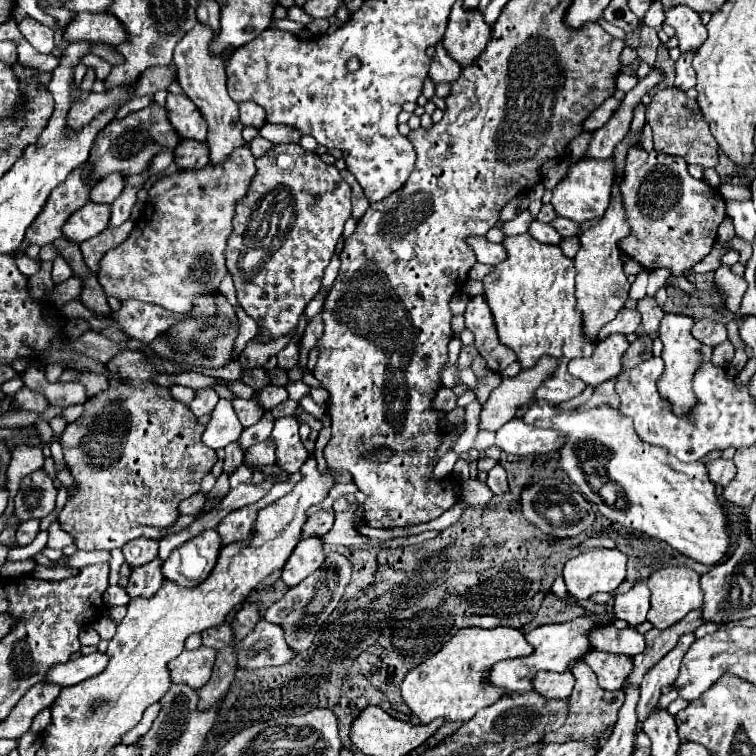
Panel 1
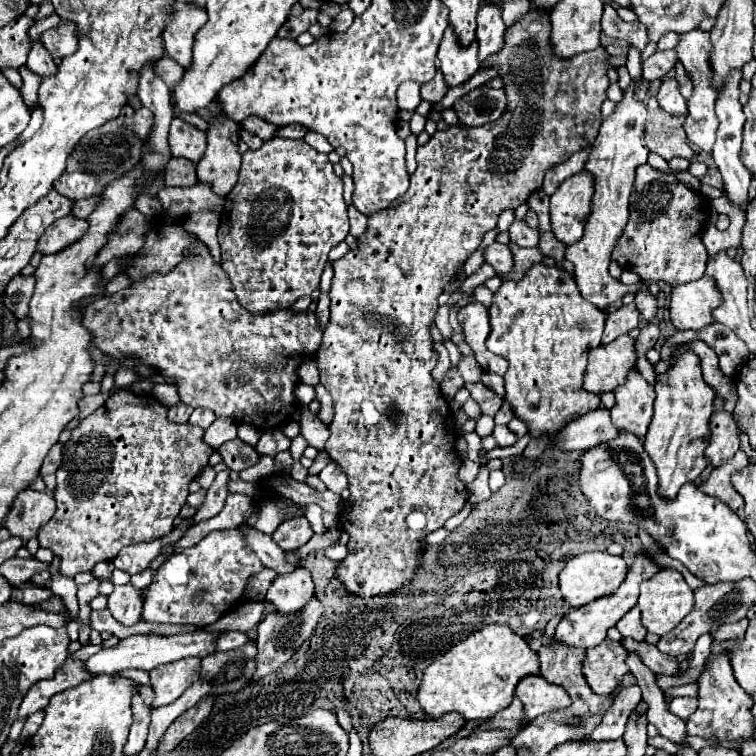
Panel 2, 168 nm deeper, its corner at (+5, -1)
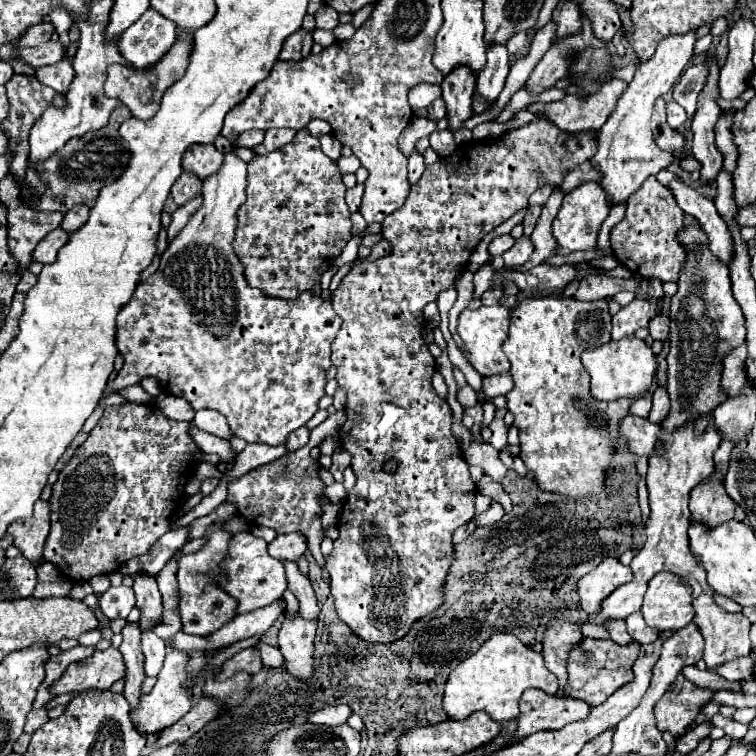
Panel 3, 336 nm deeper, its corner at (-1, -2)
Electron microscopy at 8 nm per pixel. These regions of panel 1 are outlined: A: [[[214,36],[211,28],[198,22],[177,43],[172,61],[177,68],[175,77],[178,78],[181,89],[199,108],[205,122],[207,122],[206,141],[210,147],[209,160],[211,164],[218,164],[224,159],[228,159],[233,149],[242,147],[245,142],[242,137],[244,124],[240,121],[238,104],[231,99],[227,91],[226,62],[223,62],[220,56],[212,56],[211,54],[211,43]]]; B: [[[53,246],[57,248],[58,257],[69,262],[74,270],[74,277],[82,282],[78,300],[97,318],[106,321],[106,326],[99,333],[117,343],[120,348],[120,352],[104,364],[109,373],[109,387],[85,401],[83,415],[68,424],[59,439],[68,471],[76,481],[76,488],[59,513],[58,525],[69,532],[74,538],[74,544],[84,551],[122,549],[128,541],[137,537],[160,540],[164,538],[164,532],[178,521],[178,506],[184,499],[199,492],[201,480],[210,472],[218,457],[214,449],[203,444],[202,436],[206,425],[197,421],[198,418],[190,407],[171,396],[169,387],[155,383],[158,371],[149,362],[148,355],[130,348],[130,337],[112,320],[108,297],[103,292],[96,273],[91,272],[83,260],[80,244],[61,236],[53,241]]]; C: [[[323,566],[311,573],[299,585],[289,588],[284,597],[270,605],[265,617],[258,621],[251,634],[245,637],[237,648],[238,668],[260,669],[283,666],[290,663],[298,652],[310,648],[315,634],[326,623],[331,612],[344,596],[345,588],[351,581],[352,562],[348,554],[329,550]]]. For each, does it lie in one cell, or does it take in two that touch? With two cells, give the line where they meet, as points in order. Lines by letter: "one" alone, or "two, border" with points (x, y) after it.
A: one
B: one
C: two, border (264, 618), (279, 626), (283, 631), (283, 639), (287, 645), (297, 652)

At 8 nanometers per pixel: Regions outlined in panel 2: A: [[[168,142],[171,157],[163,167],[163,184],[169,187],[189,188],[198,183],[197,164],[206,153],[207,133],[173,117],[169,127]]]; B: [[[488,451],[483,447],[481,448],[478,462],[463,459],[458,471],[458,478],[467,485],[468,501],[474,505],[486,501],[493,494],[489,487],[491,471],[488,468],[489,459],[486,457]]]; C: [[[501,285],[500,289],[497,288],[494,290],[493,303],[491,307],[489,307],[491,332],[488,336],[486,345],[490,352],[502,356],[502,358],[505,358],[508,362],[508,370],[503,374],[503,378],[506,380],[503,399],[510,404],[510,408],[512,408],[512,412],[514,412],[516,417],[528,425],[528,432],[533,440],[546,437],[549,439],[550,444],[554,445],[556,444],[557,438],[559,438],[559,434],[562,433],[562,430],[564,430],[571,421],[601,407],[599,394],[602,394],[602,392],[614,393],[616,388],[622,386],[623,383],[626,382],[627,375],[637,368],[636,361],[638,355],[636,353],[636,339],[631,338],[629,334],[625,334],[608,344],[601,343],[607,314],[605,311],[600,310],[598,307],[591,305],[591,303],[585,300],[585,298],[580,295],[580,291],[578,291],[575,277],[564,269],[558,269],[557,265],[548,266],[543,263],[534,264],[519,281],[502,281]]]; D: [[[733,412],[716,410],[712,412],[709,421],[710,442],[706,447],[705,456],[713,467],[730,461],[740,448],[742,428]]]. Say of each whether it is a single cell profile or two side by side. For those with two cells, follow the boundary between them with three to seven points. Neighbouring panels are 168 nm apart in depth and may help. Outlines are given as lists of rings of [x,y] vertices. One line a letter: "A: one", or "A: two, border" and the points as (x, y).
A: two, border (171, 157), (186, 157), (196, 165)
B: two, border (477, 462), (479, 466), (477, 474), (471, 482), (466, 484)
C: two, border (601, 343), (588, 353), (582, 377), (582, 385), (588, 391), (597, 395)
D: one

